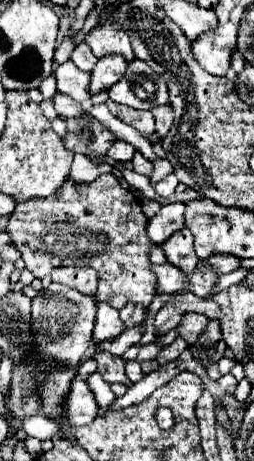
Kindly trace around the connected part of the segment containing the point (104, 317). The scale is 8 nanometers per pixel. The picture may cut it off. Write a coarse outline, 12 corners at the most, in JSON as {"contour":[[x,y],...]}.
{"contour":[[98,303],[94,341],[114,341],[126,327],[116,309]]}

